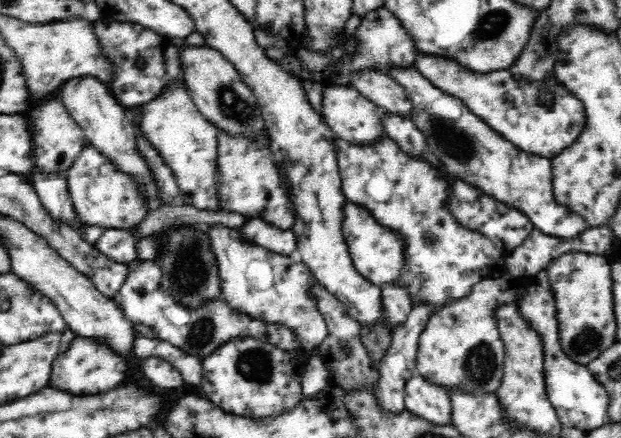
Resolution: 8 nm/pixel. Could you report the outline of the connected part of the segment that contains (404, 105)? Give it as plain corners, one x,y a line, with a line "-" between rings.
378,71
354,73
351,84
362,96
382,108
385,114
410,118
412,101
406,89
389,74

